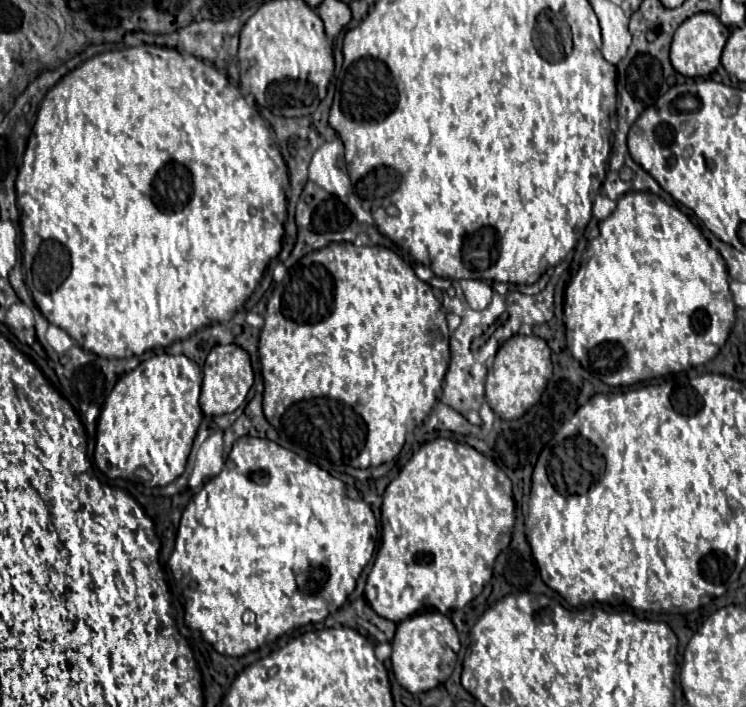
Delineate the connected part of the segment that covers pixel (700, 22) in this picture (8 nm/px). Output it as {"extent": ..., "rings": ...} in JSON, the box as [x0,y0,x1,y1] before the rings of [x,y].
{"extent":[671,12,729,76],"rings":[[[699,12],[691,18],[687,18],[673,36],[673,44],[671,44],[671,64],[673,68],[683,74],[683,76],[709,76],[711,72],[715,72],[715,68],[719,66],[719,58],[723,52],[723,46],[729,38],[729,30],[719,22],[717,16],[707,14],[707,12]]]}

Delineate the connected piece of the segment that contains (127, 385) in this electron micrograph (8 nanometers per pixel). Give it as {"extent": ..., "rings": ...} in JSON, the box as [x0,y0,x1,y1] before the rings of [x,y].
{"extent":[95,354,202,486],"rings":[[[159,354],[141,362],[133,372],[125,374],[105,400],[97,421],[95,434],[95,466],[107,478],[131,478],[133,472],[143,466],[151,472],[151,486],[167,486],[179,478],[185,470],[187,456],[195,432],[202,421],[202,410],[199,408],[199,390],[201,390],[201,368],[187,356]]]}

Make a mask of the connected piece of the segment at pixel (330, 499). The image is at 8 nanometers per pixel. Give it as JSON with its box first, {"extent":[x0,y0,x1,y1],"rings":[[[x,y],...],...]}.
{"extent":[169,436,377,656],"rings":[[[243,436],[233,444],[233,450],[225,462],[225,468],[215,478],[211,478],[203,486],[203,490],[187,504],[181,518],[183,518],[183,522],[179,524],[179,530],[177,530],[173,564],[169,558],[169,568],[173,566],[171,572],[175,576],[175,584],[185,598],[185,624],[193,630],[199,630],[205,642],[213,644],[213,648],[219,654],[227,654],[227,656],[243,656],[243,654],[259,648],[265,642],[277,640],[279,636],[283,636],[285,632],[289,632],[293,628],[323,622],[355,590],[355,582],[357,582],[359,574],[363,572],[363,568],[373,558],[375,540],[377,540],[377,520],[373,516],[373,510],[369,504],[363,502],[363,498],[356,488],[343,484],[340,479],[331,476],[325,470],[321,470],[317,464],[303,460],[299,454],[295,454],[295,452],[291,452],[291,450],[271,442],[271,440],[253,438],[253,436]]]}

